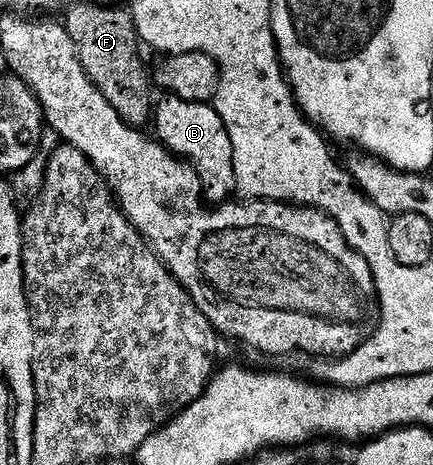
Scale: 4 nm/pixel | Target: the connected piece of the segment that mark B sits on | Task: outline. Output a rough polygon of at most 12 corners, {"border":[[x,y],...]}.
{"border":[[167,94],[153,134],[198,175],[207,204],[235,194],[232,137],[209,102]]}

